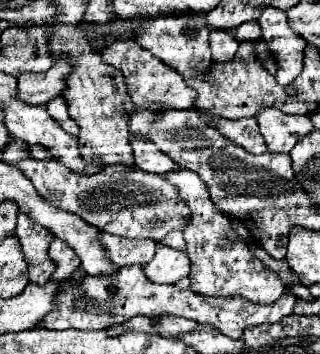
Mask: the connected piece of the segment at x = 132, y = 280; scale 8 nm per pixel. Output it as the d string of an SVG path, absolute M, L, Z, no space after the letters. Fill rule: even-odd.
M126 266L126 268L118 268L118 272L114 276L86 276L86 280L82 284L78 284L78 288L70 288L70 284L66 284L66 288L62 288L62 296L58 296L58 308L54 308L54 312L50 312L50 316L46 316L44 326L46 328L54 328L54 330L102 330L110 324L120 324L122 320L128 320L130 316L142 314L142 316L180 316L180 318L188 318L194 320L198 324L212 324L214 328L218 328L224 336L228 338L238 338L242 336L244 328L254 326L254 324L274 324L278 320L282 320L282 316L294 314L294 306L296 306L298 298L288 290L284 292L274 304L268 306L260 306L260 304L252 304L246 298L204 298L198 296L190 290L178 290L176 286L170 284L156 284L152 280L146 278L146 274L142 272L142 266Z

